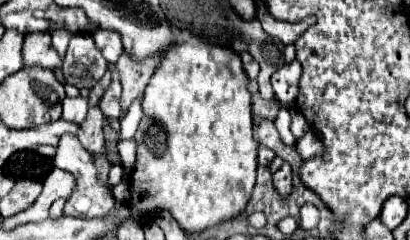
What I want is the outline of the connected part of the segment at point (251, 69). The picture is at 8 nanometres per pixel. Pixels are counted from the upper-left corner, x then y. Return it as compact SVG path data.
M243 53L243 55L241 55L241 61L243 61L245 75L247 75L251 81L257 79L257 75L259 75L259 63L257 63L249 53Z

